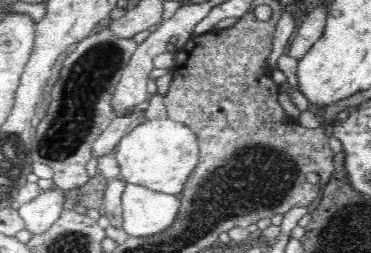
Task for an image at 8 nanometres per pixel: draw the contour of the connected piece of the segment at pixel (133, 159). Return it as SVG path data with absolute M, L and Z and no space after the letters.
M169 118L149 120L119 139L113 157L117 160L123 182L157 193L176 195L182 193L197 166L199 145L195 133L182 122L173 122Z

